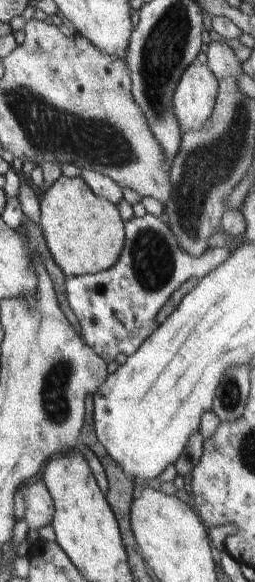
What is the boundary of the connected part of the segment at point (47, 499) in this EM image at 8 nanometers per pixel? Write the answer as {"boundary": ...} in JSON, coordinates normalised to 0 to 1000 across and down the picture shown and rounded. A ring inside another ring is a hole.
{"boundary":[[[110,826],[78,837],[98,863],[94,895],[137,912],[196,904],[212,892],[212,863],[165,826]]]}

